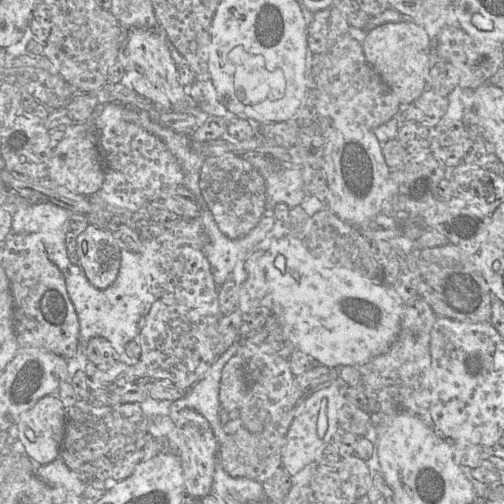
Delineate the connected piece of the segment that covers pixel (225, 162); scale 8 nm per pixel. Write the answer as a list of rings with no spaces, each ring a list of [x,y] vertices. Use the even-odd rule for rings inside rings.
[[[238,154],[206,157],[200,171],[199,185],[203,205],[212,213],[219,230],[230,239],[248,234],[263,216],[266,205],[264,178]]]

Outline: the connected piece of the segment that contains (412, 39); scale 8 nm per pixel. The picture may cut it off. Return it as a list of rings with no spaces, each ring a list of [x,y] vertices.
[[[407,18],[365,30],[361,45],[366,61],[378,73],[401,106],[413,103],[428,88],[431,66],[430,38],[424,26]]]

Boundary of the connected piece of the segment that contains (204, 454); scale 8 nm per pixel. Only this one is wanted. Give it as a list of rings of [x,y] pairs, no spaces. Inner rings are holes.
[[[190,408],[169,416],[173,418],[175,424],[178,455],[184,466],[183,478],[187,496],[194,498],[207,496],[212,491],[218,457],[218,443],[213,430],[200,413]]]

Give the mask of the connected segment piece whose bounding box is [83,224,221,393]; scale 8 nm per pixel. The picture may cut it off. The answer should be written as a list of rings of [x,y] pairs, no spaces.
[[[117,225],[122,235],[120,239],[116,240],[123,242],[128,250],[146,258],[147,281],[155,300],[141,323],[136,339],[134,339],[141,347],[138,361],[133,364],[115,362],[109,369],[100,370],[86,360],[83,364],[83,371],[87,377],[87,383],[91,390],[111,393],[116,388],[132,383],[138,378],[157,378],[170,381],[180,389],[188,390],[205,376],[217,359],[213,353],[213,346],[215,346],[215,333],[221,316],[218,307],[219,287],[214,281],[208,259],[200,248],[164,248],[155,238],[142,238],[136,230],[130,229],[127,225]]]

